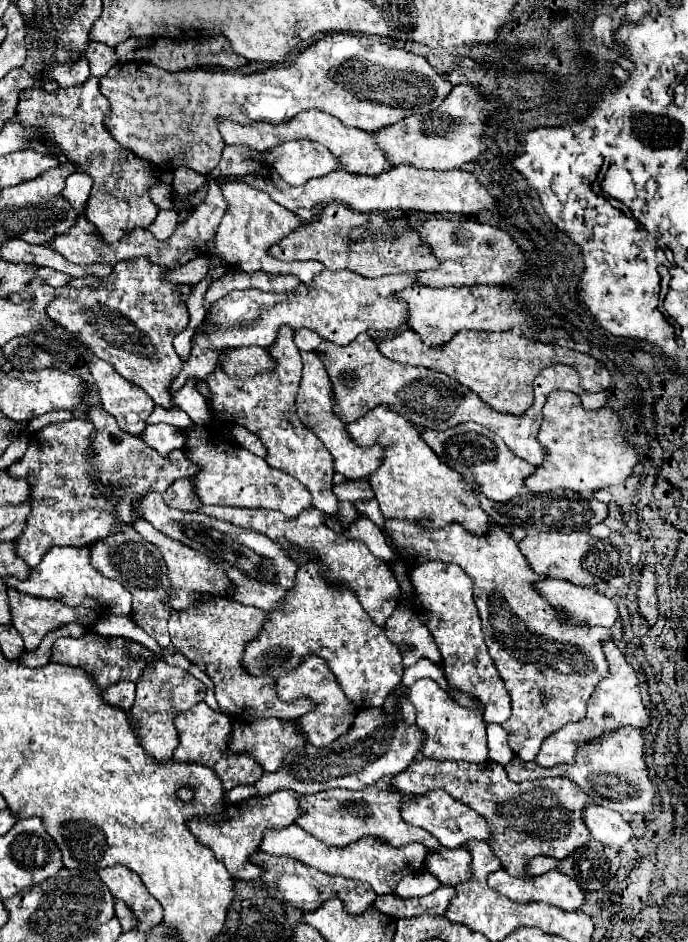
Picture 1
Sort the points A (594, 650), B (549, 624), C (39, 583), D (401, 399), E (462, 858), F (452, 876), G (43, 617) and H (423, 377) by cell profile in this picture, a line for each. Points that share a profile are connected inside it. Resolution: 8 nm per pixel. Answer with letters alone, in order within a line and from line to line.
A B
C
D H
E F
G

